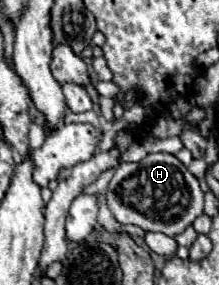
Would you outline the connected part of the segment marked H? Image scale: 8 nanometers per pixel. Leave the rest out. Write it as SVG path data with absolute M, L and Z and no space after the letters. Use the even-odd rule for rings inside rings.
M163 152L147 154L141 162L135 164L119 164L107 188L107 202L117 222L135 224L145 232L161 232L171 238L185 232L203 214L203 192L199 188L197 178L173 154L163 154Z

